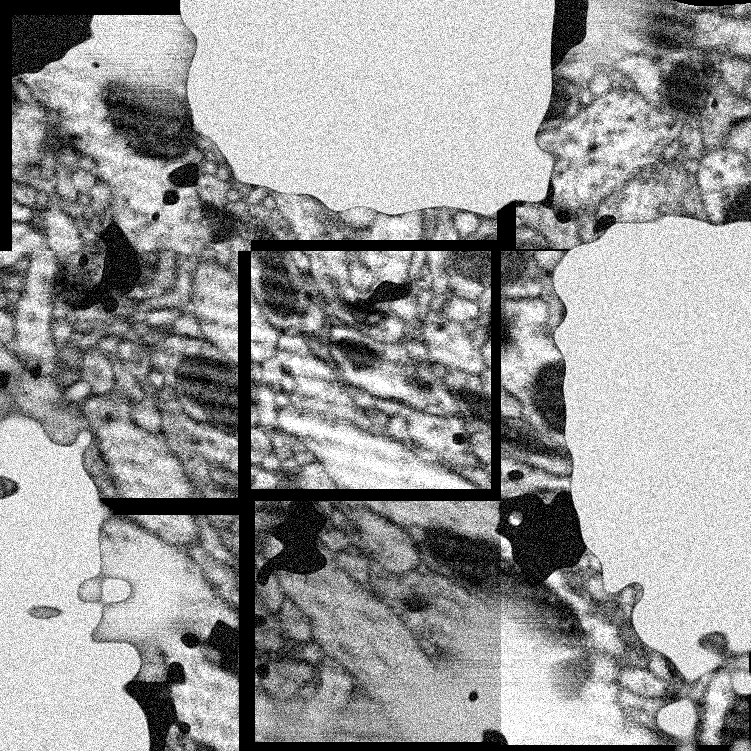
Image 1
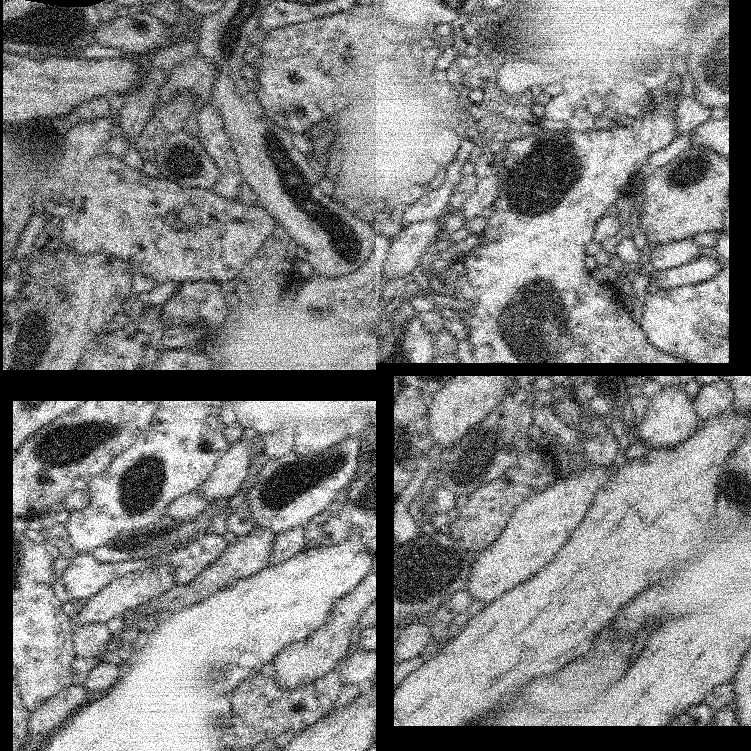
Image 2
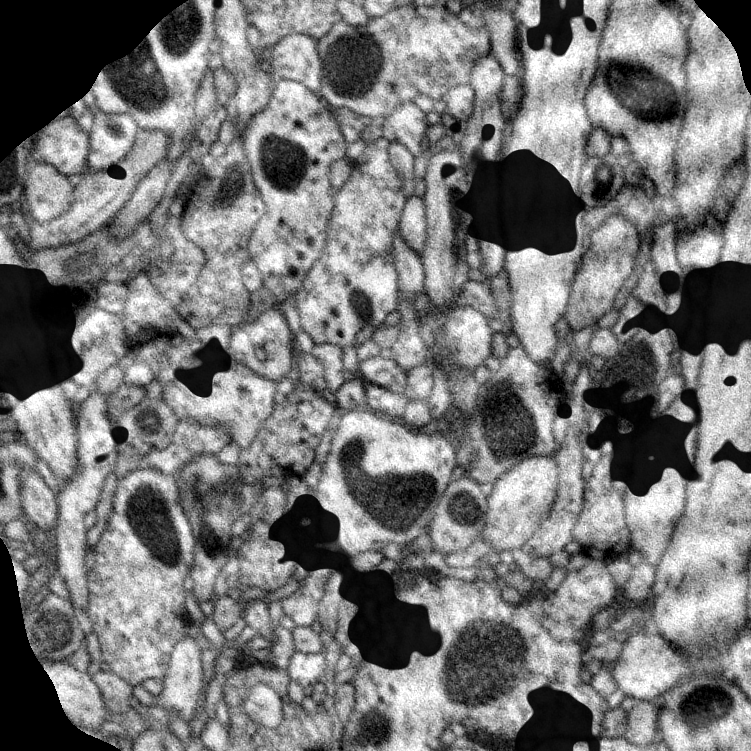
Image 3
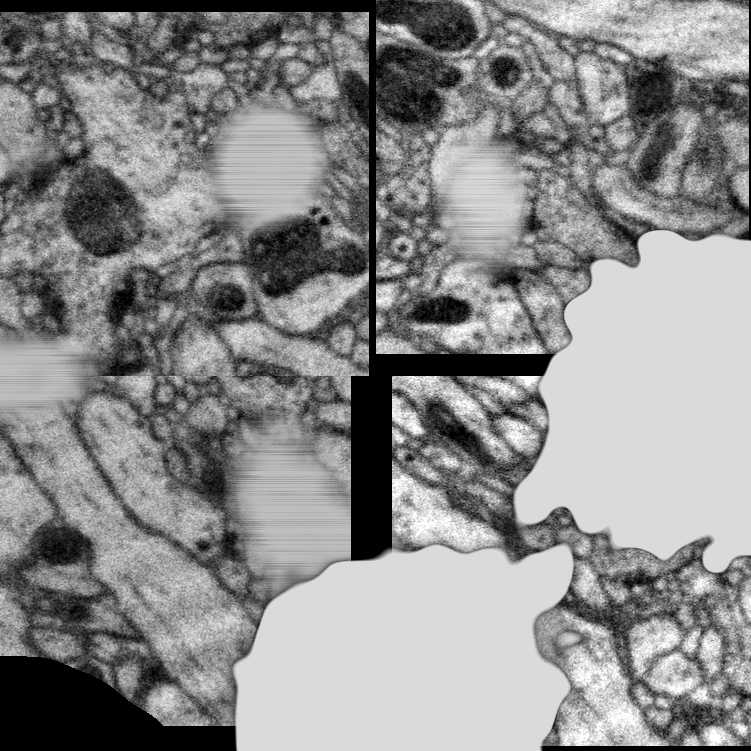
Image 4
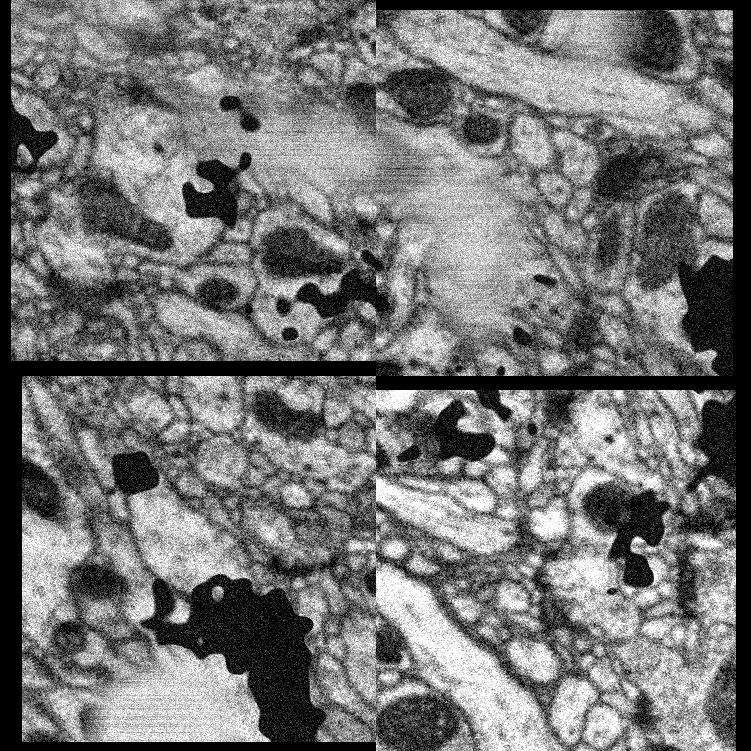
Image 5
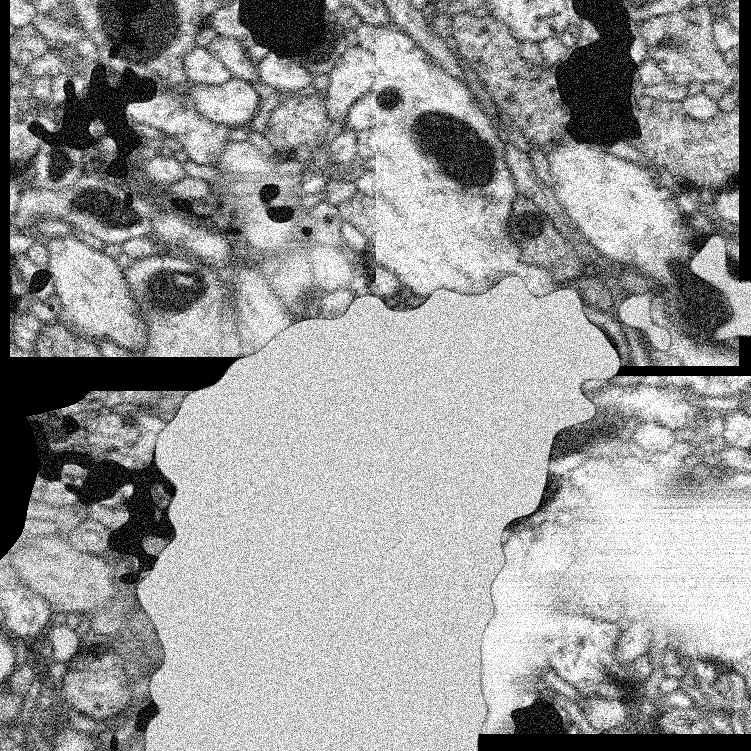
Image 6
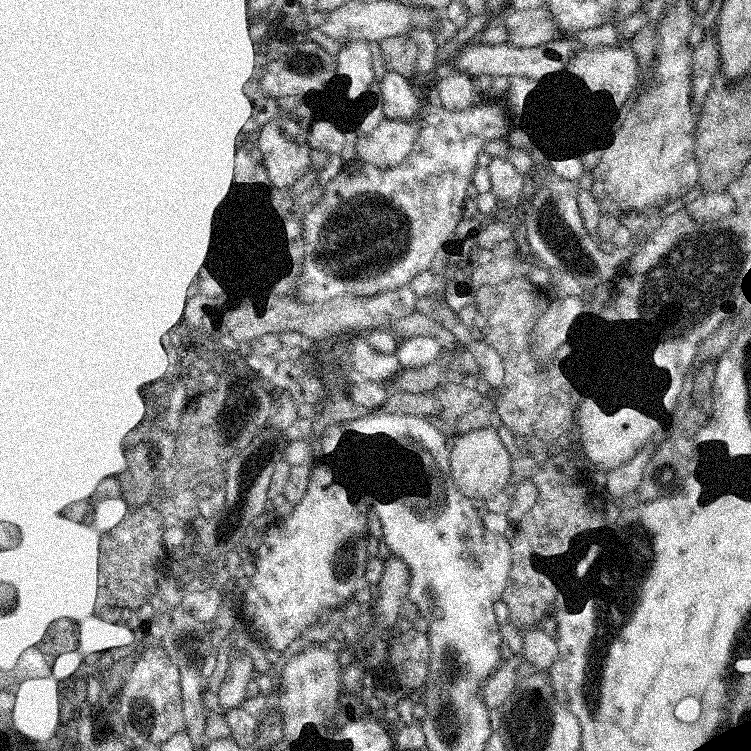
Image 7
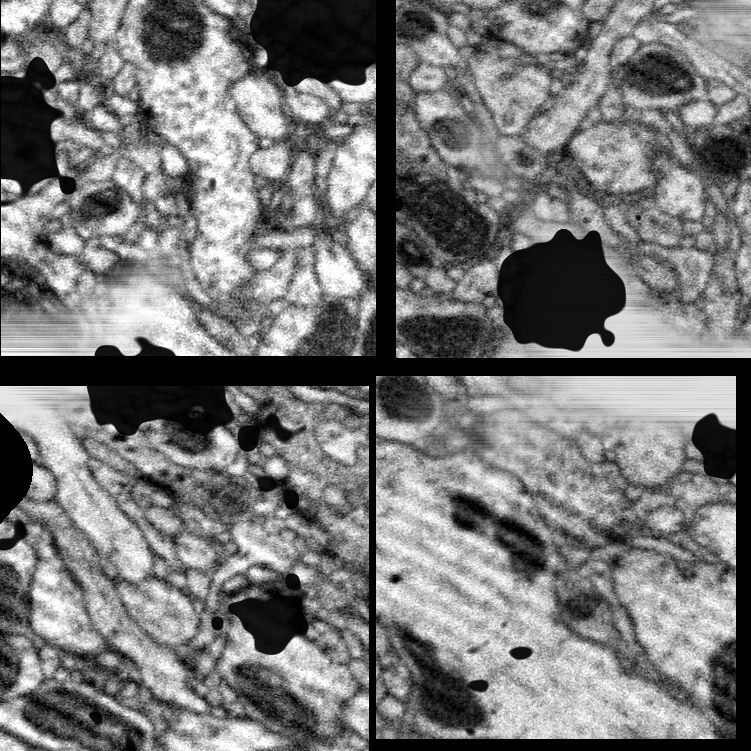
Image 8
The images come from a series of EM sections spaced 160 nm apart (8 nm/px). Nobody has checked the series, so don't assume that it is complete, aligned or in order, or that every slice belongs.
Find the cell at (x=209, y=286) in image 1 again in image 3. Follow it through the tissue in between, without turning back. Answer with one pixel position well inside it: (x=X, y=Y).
(x=518, y=502)

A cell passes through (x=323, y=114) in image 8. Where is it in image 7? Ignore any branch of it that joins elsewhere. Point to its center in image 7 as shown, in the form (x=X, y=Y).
(x=400, y=102)

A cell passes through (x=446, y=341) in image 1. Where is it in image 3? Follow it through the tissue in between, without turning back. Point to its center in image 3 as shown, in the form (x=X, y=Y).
(x=410, y=271)

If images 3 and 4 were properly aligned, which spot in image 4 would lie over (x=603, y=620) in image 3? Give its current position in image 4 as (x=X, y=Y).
(x=63, y=335)

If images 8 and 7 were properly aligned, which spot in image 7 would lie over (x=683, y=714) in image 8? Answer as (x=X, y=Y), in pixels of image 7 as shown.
(x=728, y=339)

